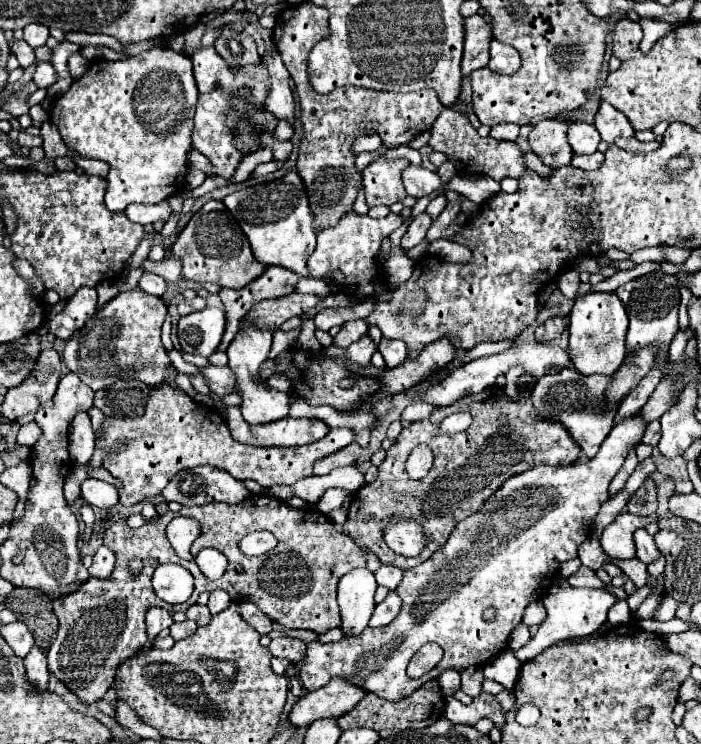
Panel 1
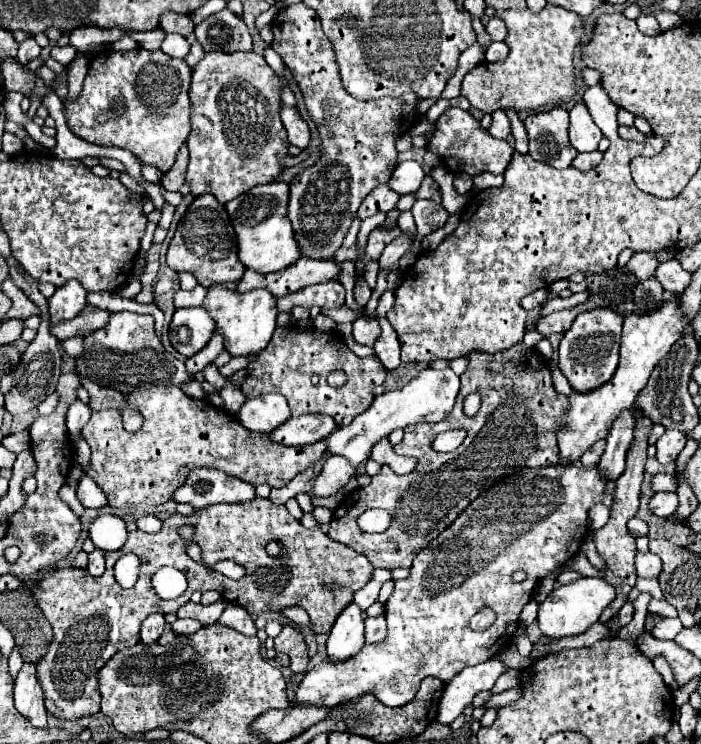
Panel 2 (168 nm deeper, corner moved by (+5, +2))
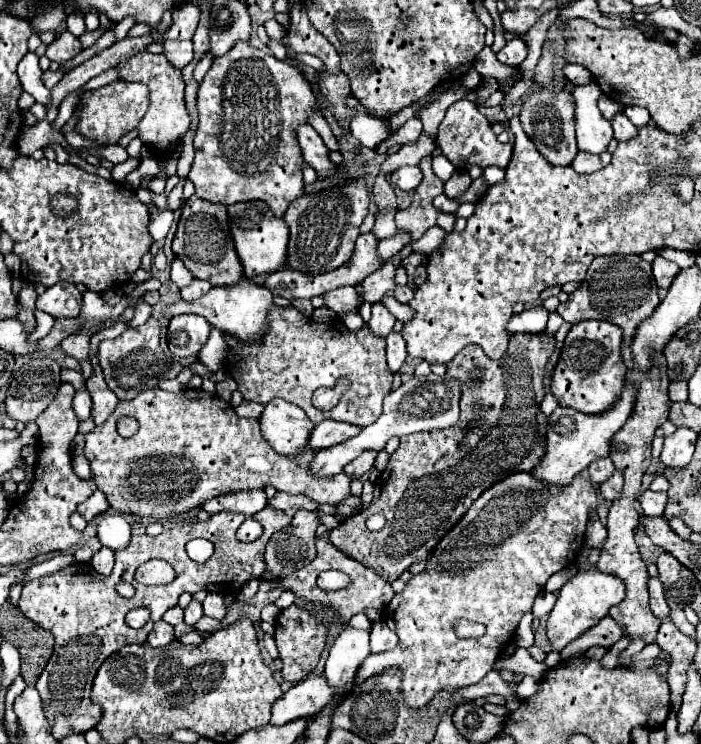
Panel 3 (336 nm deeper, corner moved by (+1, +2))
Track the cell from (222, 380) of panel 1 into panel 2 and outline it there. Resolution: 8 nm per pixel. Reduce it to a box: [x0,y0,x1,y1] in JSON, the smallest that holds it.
[219,377,245,413]

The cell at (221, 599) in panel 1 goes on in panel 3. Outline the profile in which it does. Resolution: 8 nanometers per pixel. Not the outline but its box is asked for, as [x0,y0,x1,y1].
[203,593,227,621]

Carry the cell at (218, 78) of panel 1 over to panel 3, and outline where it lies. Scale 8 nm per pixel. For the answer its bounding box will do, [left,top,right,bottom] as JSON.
[189,43,319,217]

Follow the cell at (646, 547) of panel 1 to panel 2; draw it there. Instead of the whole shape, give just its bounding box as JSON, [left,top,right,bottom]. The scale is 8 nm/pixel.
[635,551,661,577]

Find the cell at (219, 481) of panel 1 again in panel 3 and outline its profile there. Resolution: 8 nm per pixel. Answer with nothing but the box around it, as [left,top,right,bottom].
[203,489,267,515]

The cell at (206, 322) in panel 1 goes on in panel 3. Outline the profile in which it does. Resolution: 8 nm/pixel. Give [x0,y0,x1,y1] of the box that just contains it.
[167,315,211,357]

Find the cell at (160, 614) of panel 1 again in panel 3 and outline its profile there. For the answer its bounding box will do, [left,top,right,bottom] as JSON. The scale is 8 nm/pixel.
[147,621,175,647]

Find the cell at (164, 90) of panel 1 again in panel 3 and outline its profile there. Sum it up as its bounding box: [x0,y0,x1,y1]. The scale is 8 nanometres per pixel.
[117,51,189,157]

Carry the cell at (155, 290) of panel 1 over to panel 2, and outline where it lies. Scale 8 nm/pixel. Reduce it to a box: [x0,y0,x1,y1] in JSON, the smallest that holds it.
[117,279,141,299]

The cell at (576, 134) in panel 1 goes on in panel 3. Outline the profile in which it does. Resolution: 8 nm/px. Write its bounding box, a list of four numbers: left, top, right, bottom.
[573,81,613,153]

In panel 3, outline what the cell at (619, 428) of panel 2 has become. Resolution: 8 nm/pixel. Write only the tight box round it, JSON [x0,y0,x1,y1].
[599,471,623,503]

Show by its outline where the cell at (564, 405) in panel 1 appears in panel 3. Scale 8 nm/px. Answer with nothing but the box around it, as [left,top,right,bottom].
[589,457,615,485]

